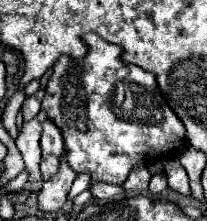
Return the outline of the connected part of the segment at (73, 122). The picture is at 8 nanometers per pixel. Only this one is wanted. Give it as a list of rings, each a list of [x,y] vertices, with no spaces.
[[[93,32],[83,34],[81,40],[87,44],[89,52],[83,56],[83,60],[61,56],[53,64],[53,74],[45,88],[43,108],[47,110],[49,120],[53,120],[61,128],[67,148],[67,160],[77,174],[89,172],[91,184],[107,182],[121,186],[137,164],[145,164],[145,158],[149,160],[153,156],[179,152],[185,146],[185,126],[165,102],[155,76],[135,64],[129,66],[121,60],[121,46],[109,44]]]

